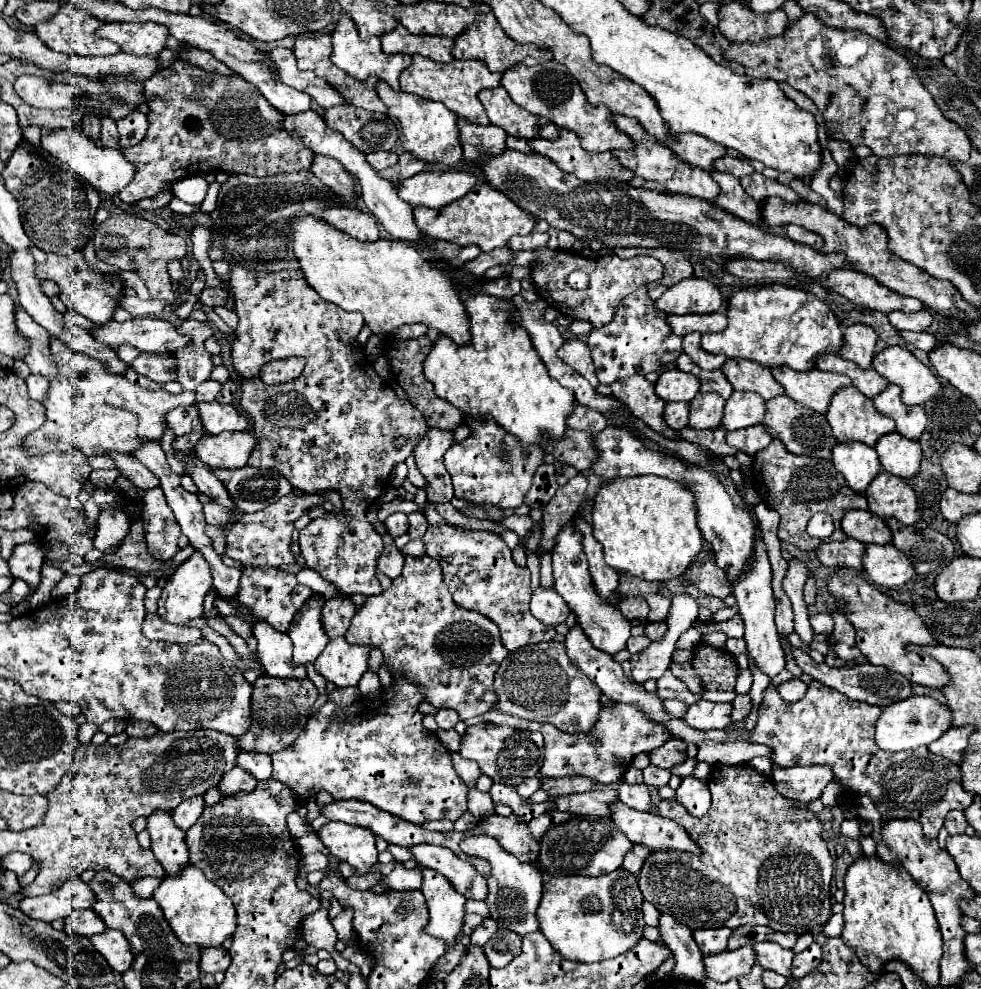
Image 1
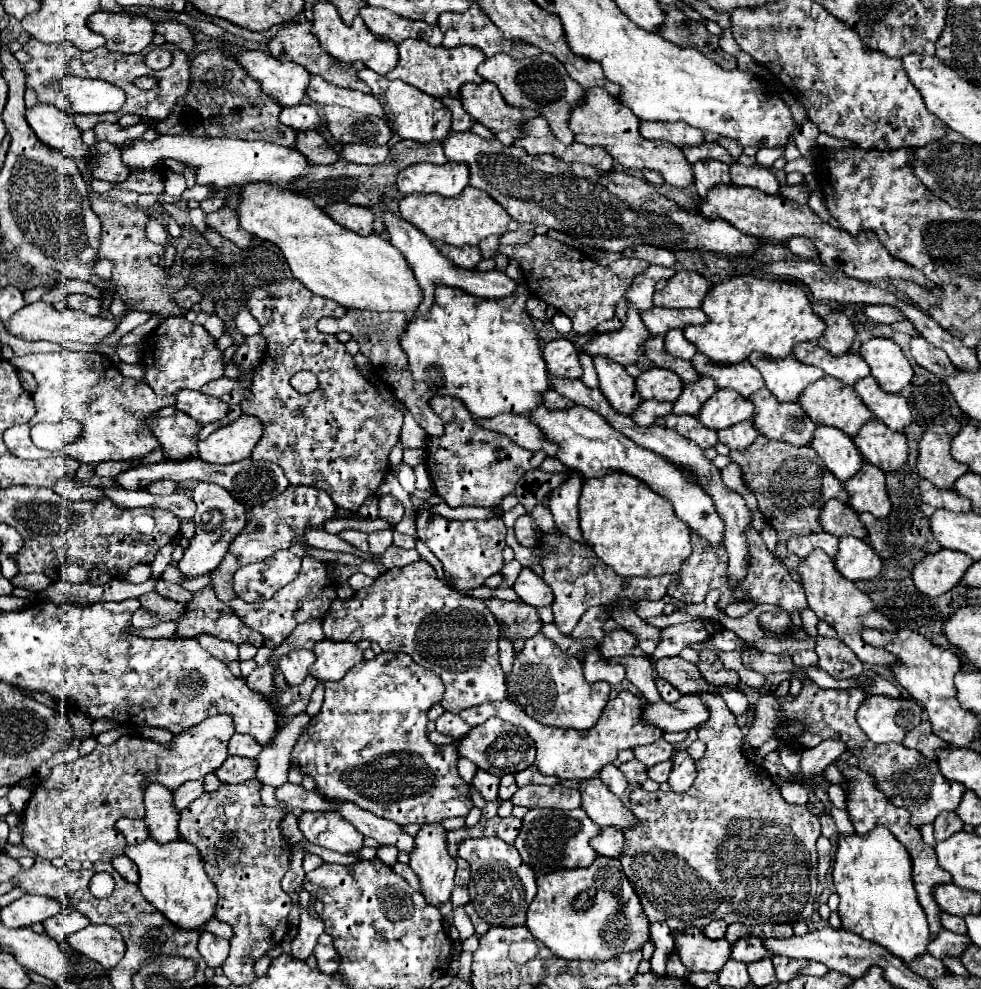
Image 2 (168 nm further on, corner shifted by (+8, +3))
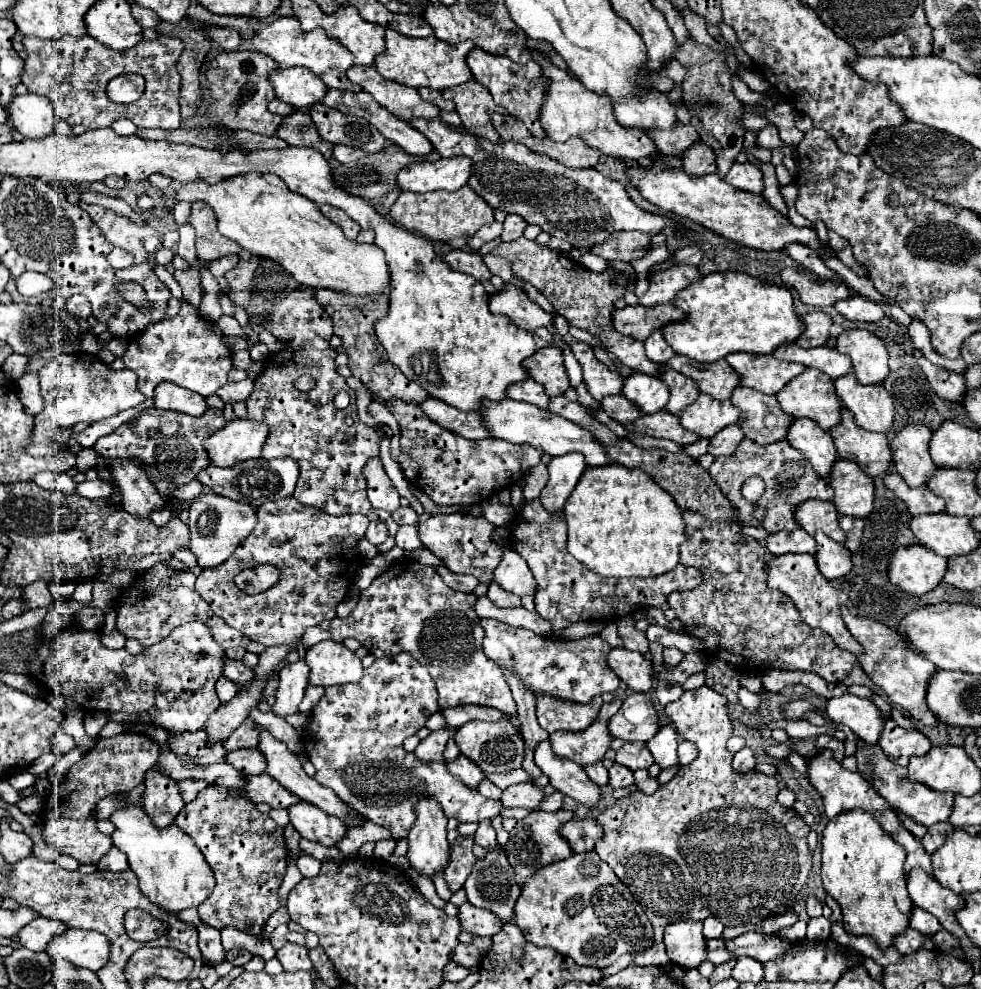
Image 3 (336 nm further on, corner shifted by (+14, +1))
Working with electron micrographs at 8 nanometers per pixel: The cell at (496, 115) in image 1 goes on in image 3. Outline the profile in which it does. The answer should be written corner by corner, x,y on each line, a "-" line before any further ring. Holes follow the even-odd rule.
476,80
456,86
454,90
444,90
444,98
456,104
456,112
462,118
464,128
484,140
498,142
498,132
492,126
492,116
488,114
488,104
492,102
490,92

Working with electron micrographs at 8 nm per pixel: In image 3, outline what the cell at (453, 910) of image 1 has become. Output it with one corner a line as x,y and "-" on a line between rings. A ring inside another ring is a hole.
424,798
416,806
418,818
408,834
408,862
426,878
434,878
446,870
450,858
450,846
446,840
446,818
438,802

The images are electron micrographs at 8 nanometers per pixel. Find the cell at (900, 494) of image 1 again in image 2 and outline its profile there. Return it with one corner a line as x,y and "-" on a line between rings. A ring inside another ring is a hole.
864,462
860,472
856,476
852,476
852,480
844,482
846,492
850,496
848,498
850,508
858,514
870,512
876,518
886,518
892,510
892,504
886,494
884,478
886,476
880,468

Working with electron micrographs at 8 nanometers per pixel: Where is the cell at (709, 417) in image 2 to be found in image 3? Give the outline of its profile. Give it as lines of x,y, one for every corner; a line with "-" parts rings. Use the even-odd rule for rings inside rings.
700,394
686,410
680,414
684,428
696,432
700,438
712,438
724,426
738,422
740,412
730,400
716,400

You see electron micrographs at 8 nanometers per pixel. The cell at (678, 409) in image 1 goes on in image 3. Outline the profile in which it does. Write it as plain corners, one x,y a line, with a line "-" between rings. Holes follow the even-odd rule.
606,396
606,398
600,402
600,406
604,408
604,412
606,412
610,418
618,420
620,424
630,424
630,422
638,420
640,416
644,416
644,414
642,414
630,400
626,400
624,396

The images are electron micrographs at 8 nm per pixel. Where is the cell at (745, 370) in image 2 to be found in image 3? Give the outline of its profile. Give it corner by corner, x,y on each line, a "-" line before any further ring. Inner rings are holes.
678,354
668,362
668,366
694,378
698,382
698,388
704,394
710,394
712,398
718,398
718,400
728,400
732,392
740,386
738,372
734,372
726,360
702,364

